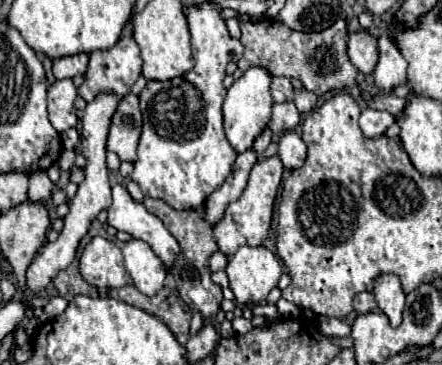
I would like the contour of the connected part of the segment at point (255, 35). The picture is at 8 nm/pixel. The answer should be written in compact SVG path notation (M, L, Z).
M269 18L257 22L241 22L241 44L245 48L237 62L241 70L261 66L271 76L295 76L307 90L315 92L317 96L333 88L349 88L355 84L357 68L347 60L347 28L343 20L337 20L331 28L315 34L295 32L285 24Z

